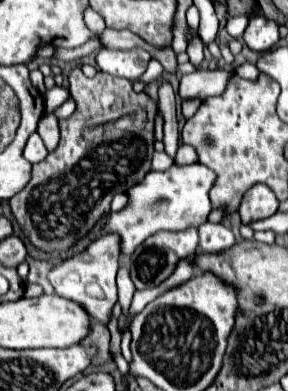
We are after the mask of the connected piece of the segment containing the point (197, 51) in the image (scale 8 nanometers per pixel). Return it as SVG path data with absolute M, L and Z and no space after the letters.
M196 35L188 44L187 54L189 55L189 60L194 67L198 67L202 60L204 59L204 43L201 38Z

